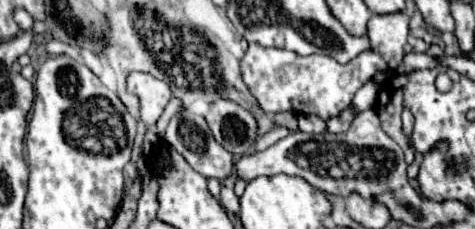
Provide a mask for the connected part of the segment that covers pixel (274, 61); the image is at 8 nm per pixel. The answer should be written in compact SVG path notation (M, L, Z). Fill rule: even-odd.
M250 42L246 54L240 60L242 80L266 114L314 114L322 120L336 118L336 114L346 110L358 88L362 88L380 70L388 70L388 66L374 50L364 50L352 62L340 64L336 58L322 54L300 56L284 48L264 48L256 42Z

